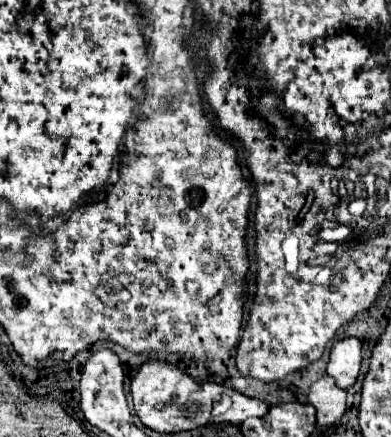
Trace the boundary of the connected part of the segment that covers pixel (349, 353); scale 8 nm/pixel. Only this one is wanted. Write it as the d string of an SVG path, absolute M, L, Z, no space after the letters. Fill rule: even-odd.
M345 337L331 349L327 373L341 389L351 387L361 371L361 347L363 345L357 337Z

